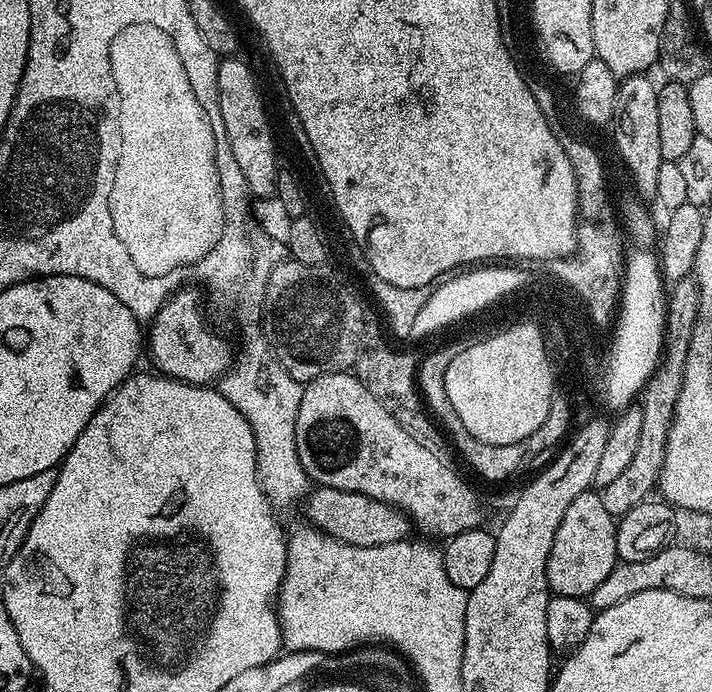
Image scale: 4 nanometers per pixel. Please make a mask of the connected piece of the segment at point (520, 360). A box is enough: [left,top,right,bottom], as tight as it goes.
[444,322,553,444]

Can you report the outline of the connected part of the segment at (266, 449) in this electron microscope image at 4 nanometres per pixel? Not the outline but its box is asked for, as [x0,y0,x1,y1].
[218,324,310,500]

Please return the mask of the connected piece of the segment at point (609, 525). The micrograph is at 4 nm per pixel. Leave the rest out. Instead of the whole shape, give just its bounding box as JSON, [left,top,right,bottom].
[546,491,618,597]

